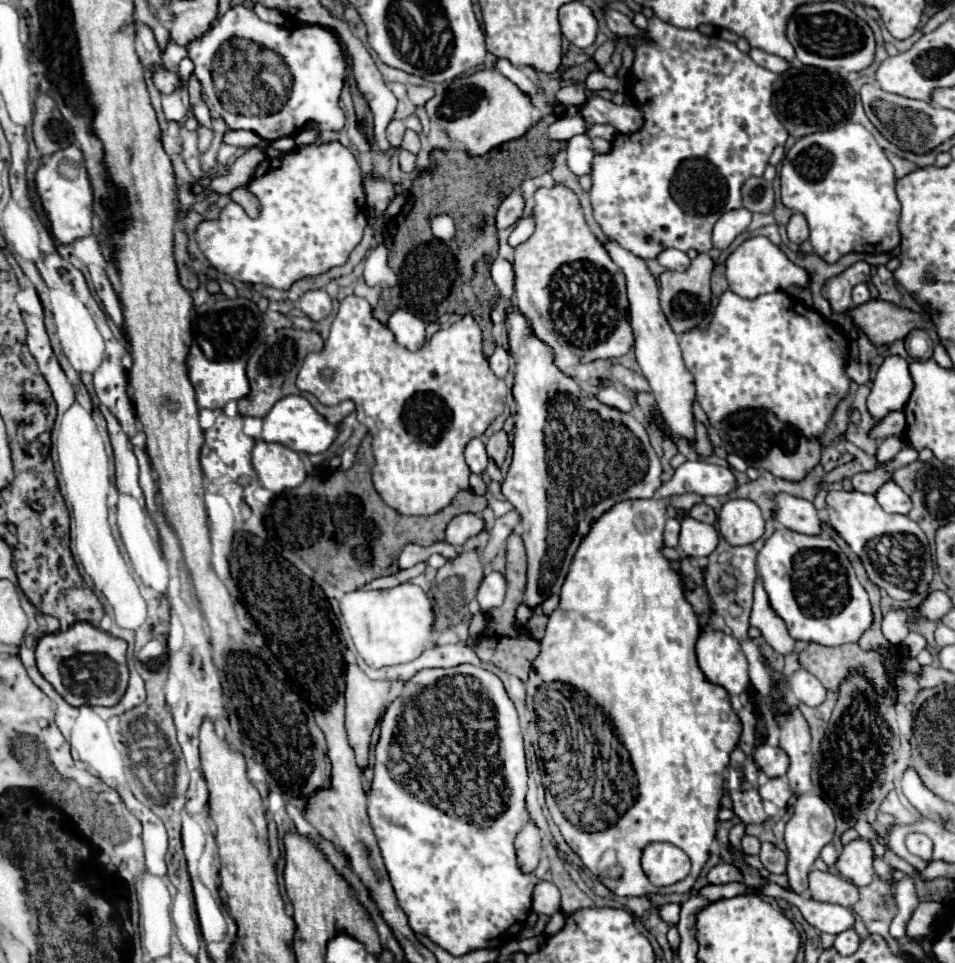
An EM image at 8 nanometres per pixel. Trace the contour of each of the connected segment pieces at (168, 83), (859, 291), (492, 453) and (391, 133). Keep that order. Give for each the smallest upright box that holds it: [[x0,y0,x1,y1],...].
[[152,66,180,94],[852,284,870,306],[486,430,508,466],[386,120,406,148]]

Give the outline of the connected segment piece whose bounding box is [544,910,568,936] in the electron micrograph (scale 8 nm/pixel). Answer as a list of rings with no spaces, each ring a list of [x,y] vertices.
[[[560,910],[560,912],[556,912],[556,914],[552,914],[552,916],[550,916],[550,922],[548,922],[548,926],[546,926],[546,930],[544,930],[544,932],[546,932],[548,936],[558,934],[558,932],[566,926],[566,918],[568,918],[568,916],[566,916],[562,910]]]

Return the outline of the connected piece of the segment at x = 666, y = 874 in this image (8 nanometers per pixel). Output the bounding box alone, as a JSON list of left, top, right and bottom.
[642,842,690,886]

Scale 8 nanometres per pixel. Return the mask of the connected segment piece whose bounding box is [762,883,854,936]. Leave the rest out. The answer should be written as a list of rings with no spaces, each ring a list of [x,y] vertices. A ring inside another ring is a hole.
[[[766,883],[762,887],[762,892],[768,896],[779,898],[798,906],[802,912],[804,920],[818,928],[820,932],[828,934],[840,934],[844,930],[850,930],[854,926],[854,914],[850,908],[838,906],[838,904],[826,904],[826,902],[816,902],[812,898],[804,898],[790,889],[784,889],[777,884]]]

